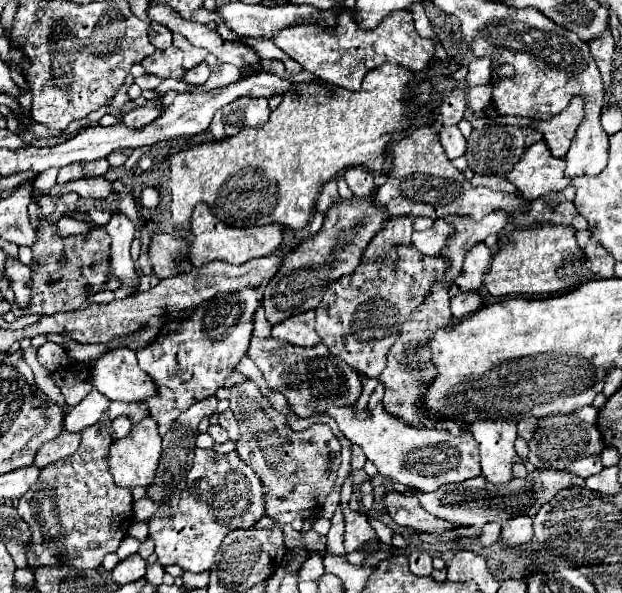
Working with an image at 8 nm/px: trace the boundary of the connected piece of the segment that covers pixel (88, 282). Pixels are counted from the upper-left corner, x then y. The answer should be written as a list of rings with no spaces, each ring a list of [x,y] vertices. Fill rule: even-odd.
[[[44,195],[40,199],[40,219],[36,227],[36,241],[32,245],[34,265],[32,265],[32,299],[30,299],[30,313],[36,315],[52,315],[62,311],[74,311],[80,309],[82,303],[88,301],[90,295],[104,289],[104,285],[110,279],[110,239],[104,229],[98,229],[98,225],[78,209],[78,195],[58,195],[48,197]],[[62,217],[70,217],[76,221],[86,221],[94,225],[86,235],[74,235],[74,237],[62,237],[56,231],[56,223]]]

